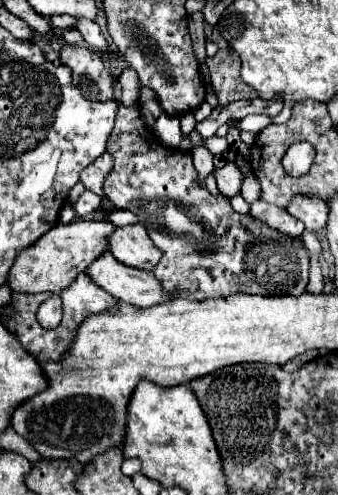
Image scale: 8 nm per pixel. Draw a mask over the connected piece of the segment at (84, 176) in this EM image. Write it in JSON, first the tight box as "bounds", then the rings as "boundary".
{"bounds":[81,152,113,196],"boundary":[[[105,152],[99,160],[95,160],[91,166],[87,166],[81,172],[81,182],[85,184],[87,190],[103,196],[103,180],[107,172],[111,172],[111,168],[113,168],[113,158],[109,152]]]}

